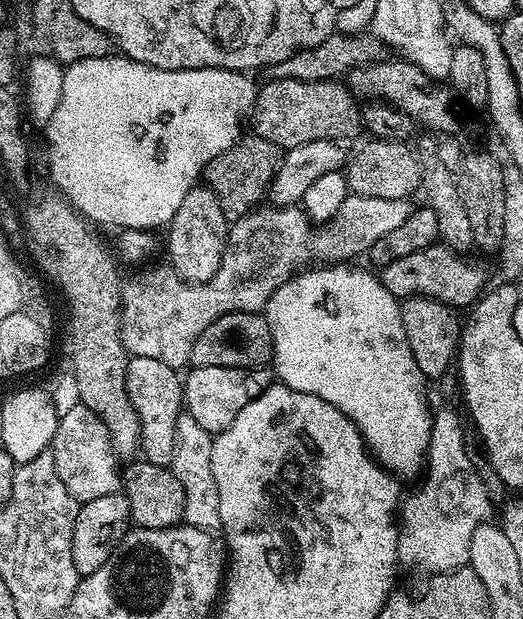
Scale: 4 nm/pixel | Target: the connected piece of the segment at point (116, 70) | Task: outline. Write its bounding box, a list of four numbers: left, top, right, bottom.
[47,54,246,230]

